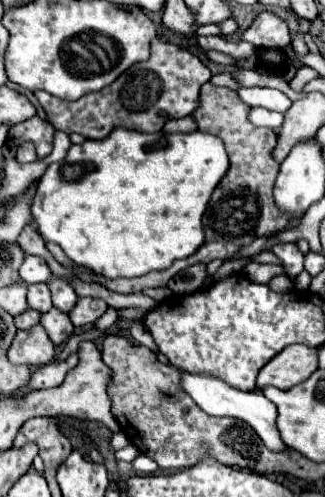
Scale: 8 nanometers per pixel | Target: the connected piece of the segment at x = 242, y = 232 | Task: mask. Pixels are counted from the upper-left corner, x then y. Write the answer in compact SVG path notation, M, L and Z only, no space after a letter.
M204 83L200 89L200 105L192 113L192 119L196 121L198 131L216 135L224 141L224 147L226 147L226 153L230 159L230 167L228 167L228 173L224 175L224 179L212 191L208 209L204 213L204 219L202 219L204 235L206 235L204 243L200 245L200 249L196 253L192 253L190 257L186 257L182 261L176 261L168 271L150 271L140 279L114 279L114 281L104 279L104 277L96 277L90 273L68 271L52 257L52 253L46 249L40 233L30 223L24 227L22 235L18 237L20 249L24 253L42 257L48 263L50 271L58 277L76 275L84 281L102 283L104 287L108 287L110 291L116 291L116 293L140 293L146 287L166 287L170 277L174 277L180 269L186 269L194 263L210 263L214 259L230 259L242 247L250 245L256 237L276 235L276 233L284 231L288 225L288 217L284 217L284 213L280 213L276 209L274 197L272 197L274 181L278 177L278 167L280 167L270 155L274 145L276 145L276 131L272 131L268 127L254 127L248 121L248 109L250 107L238 99L236 91L230 91L224 87L214 87L212 83Z

